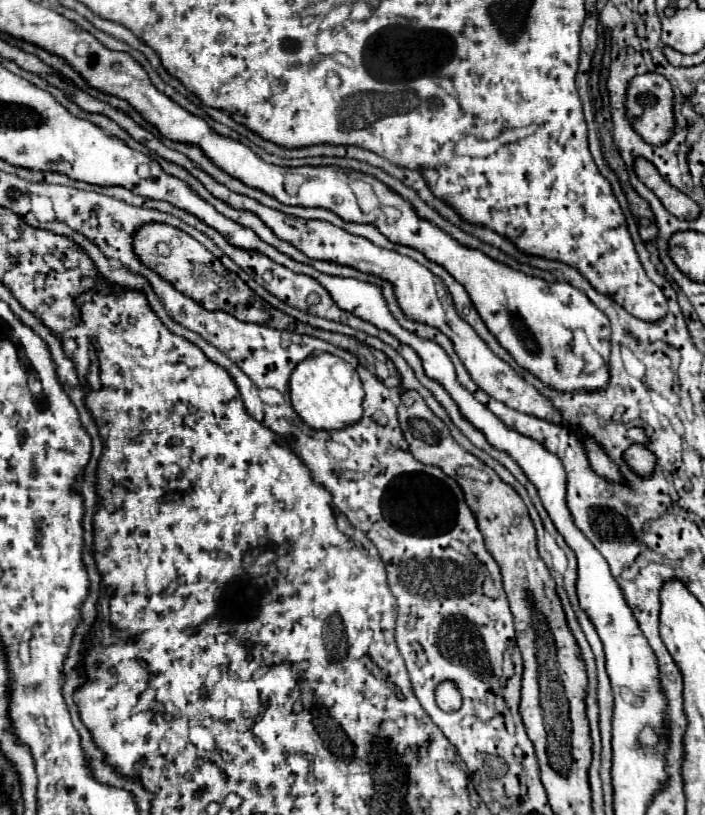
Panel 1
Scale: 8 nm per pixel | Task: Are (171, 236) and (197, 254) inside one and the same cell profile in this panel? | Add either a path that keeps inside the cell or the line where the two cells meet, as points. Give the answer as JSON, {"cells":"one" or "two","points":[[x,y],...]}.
{"cells":"one","points":[[186,240]]}

